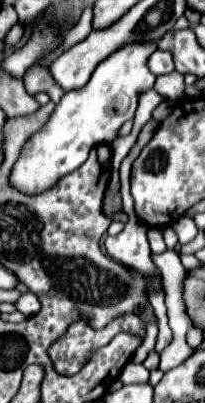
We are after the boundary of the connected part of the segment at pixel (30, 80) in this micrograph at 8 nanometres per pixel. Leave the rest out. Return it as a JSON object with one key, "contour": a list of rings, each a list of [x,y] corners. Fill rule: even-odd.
{"contour":[[[31,66],[31,68],[27,70],[27,74],[25,74],[25,78],[23,78],[23,84],[27,86],[27,92],[29,92],[29,94],[45,92],[45,94],[51,96],[51,100],[53,100],[55,104],[59,104],[61,98],[63,98],[63,94],[65,94],[63,90],[59,90],[57,84],[53,84],[49,70],[43,70],[43,68],[39,70],[39,68],[35,68],[35,66]]]}

